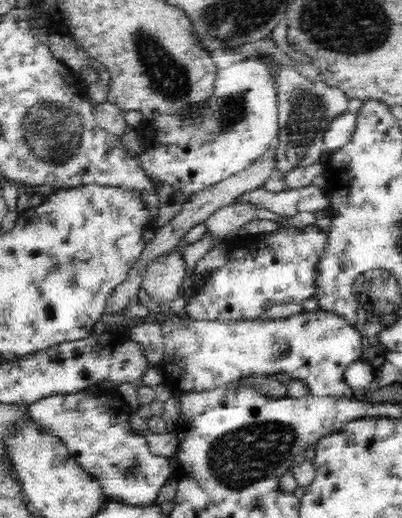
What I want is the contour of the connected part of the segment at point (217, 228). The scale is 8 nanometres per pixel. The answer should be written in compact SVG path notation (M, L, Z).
M233 203L217 209L205 221L206 233L219 242L232 233L237 235L239 229L249 223L249 221L256 219L255 212L257 205L253 203Z

